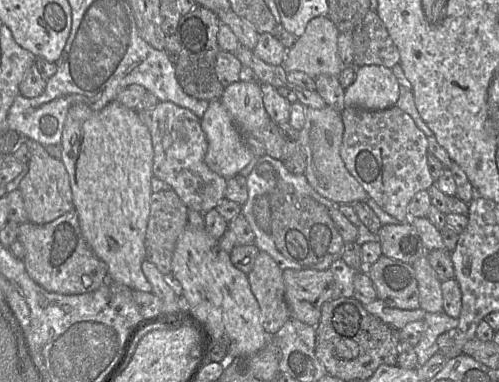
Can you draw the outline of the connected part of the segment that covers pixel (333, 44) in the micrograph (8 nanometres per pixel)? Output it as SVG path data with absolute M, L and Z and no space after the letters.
M328 16L311 19L302 36L286 51L282 63L285 71L300 71L313 79L320 75L338 77L342 70L338 54L339 33Z

